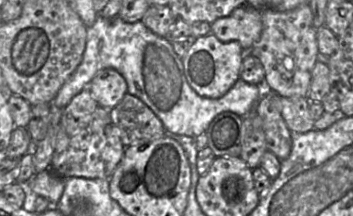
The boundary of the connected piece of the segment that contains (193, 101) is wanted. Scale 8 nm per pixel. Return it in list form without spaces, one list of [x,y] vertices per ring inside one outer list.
[[[98,16],[95,23],[87,28],[82,61],[58,91],[52,102],[53,106],[64,109],[77,94],[89,89],[95,75],[106,68],[117,70],[125,78],[127,93],[139,98],[154,112],[162,121],[166,133],[193,138],[206,132],[211,121],[220,113],[230,111],[245,117],[255,110],[263,94],[263,86],[250,84],[239,78],[220,98],[200,96],[189,85],[182,59],[174,51],[169,38],[155,34],[142,21],[128,23],[119,16]]]

